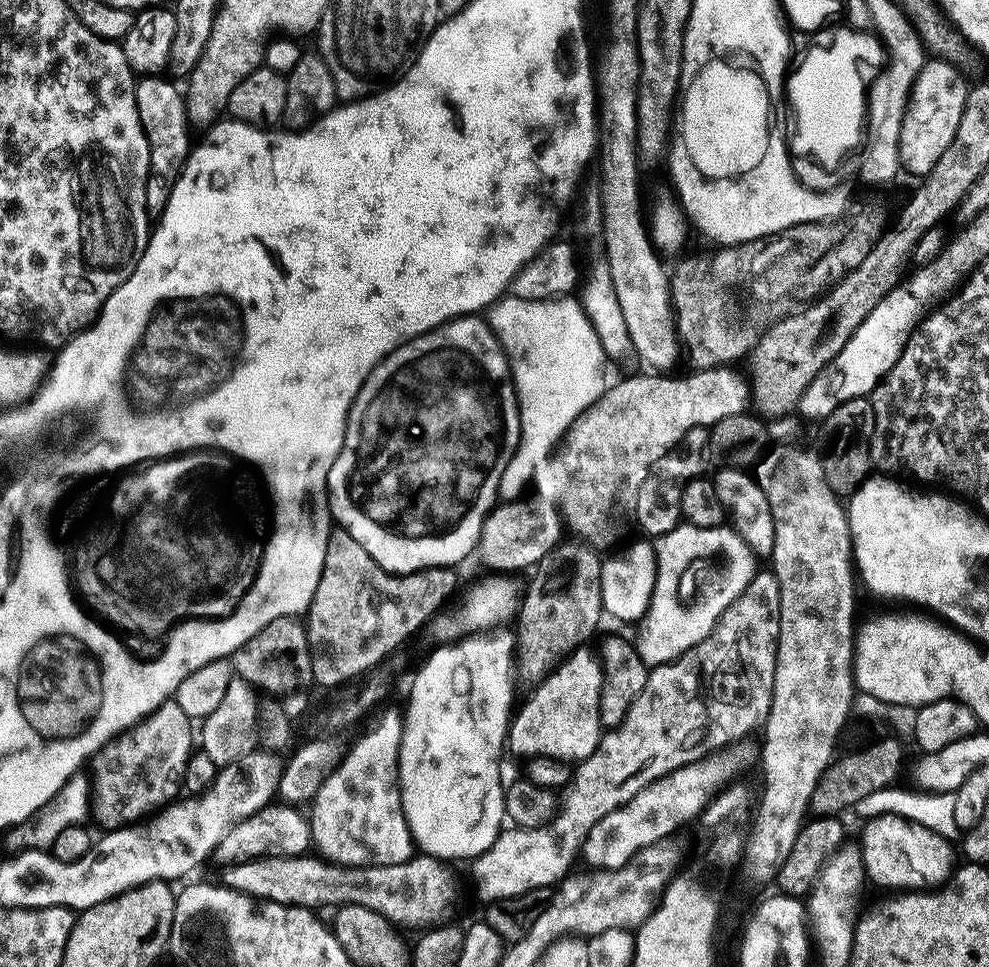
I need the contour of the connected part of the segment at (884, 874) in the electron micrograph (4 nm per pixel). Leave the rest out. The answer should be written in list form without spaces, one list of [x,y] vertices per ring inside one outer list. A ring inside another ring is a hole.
[[[878,816],[863,826],[864,837],[858,847],[864,854],[867,879],[892,890],[935,890],[951,877],[954,871],[950,840],[926,825],[916,824],[902,816]]]

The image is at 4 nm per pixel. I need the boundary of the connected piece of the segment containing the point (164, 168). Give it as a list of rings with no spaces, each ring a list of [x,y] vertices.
[[[152,74],[147,78],[137,79],[136,105],[138,118],[142,122],[144,136],[148,140],[150,150],[150,171],[146,182],[146,206],[148,215],[158,218],[164,212],[172,187],[176,185],[178,170],[183,168],[190,151],[188,144],[188,111],[184,108],[184,96],[171,84],[173,81],[160,80],[159,75]]]

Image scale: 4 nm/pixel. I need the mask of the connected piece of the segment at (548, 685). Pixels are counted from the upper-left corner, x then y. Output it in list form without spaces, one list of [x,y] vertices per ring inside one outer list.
[[[588,646],[583,648],[575,648],[575,650],[572,651],[572,653],[570,653],[559,666],[552,669],[552,671],[549,672],[543,680],[539,681],[539,683],[533,687],[536,689],[533,690],[532,697],[530,697],[529,700],[521,706],[521,708],[519,705],[518,711],[511,717],[508,725],[508,738],[506,741],[508,748],[514,744],[516,744],[516,748],[520,748],[520,751],[516,754],[517,757],[531,758],[534,756],[549,756],[554,761],[579,762],[586,759],[586,757],[588,757],[588,755],[596,749],[602,735],[602,727],[599,720],[599,696],[600,691],[603,688],[603,670],[601,668],[601,661],[598,659],[597,653],[595,651],[592,653],[590,649],[591,647]]]

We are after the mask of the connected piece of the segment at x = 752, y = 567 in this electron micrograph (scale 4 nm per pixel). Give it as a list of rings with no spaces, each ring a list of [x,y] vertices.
[[[687,522],[679,528],[670,530],[665,536],[655,541],[656,581],[650,598],[648,612],[639,621],[640,637],[634,640],[635,648],[647,666],[669,664],[686,650],[690,650],[702,638],[712,633],[712,627],[718,618],[746,590],[753,576],[758,571],[757,557],[742,542],[742,538],[731,527],[699,528]]]

